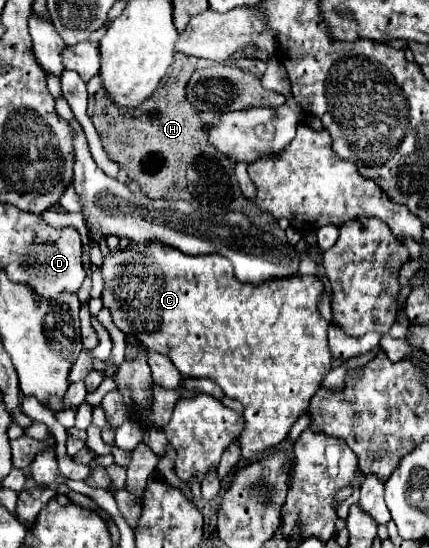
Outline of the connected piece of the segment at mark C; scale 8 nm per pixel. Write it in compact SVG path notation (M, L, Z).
M132 244L130 250L106 256L102 276L104 306L110 308L114 324L122 332L134 334L148 350L168 356L182 378L210 378L228 398L242 402L246 428L240 436L240 450L246 460L256 460L264 450L286 438L290 426L308 412L310 398L322 388L324 376L332 370L326 338L328 322L318 310L324 294L318 276L294 276L258 286L242 284L224 256L188 256L164 244Z

